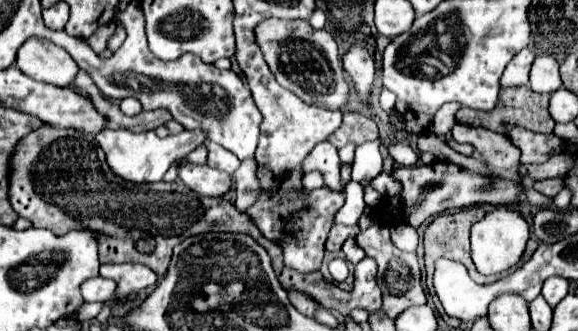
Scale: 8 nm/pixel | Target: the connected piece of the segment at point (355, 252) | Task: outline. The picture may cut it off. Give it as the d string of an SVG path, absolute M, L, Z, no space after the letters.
M348 239L348 243L344 243L342 253L344 253L346 261L350 261L352 265L360 263L360 261L366 257L366 255L364 255L364 251L362 251L362 249L356 245L356 241L354 241L354 239Z

